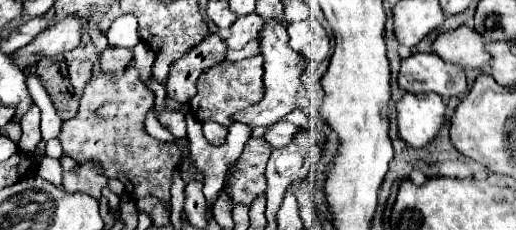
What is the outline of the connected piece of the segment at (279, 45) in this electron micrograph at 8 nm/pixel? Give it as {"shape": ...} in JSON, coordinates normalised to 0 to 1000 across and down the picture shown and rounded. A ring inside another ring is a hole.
{"shape":[[[510,100],[506,135],[502,135],[502,187],[506,187],[506,239],[514,257],[514,274],[510,274],[514,422],[502,448],[494,448],[490,465],[479,465],[475,483],[448,500],[448,526],[475,535],[486,561],[490,552],[521,552],[521,543],[545,526],[545,509],[552,509],[556,491],[564,491],[576,465],[576,396],[583,387],[583,326],[587,326],[587,300],[579,300],[583,239],[572,230],[556,196],[556,170],[560,161],[556,161],[548,100]]]}

